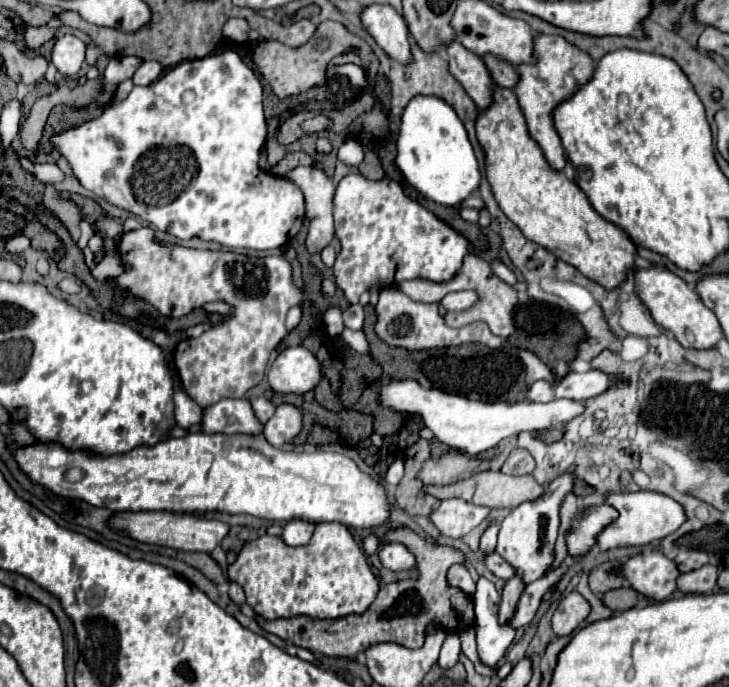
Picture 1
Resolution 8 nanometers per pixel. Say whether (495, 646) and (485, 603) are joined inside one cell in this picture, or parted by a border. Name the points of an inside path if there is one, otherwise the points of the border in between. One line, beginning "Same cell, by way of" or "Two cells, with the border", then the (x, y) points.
Same cell, by way of (499, 642)

